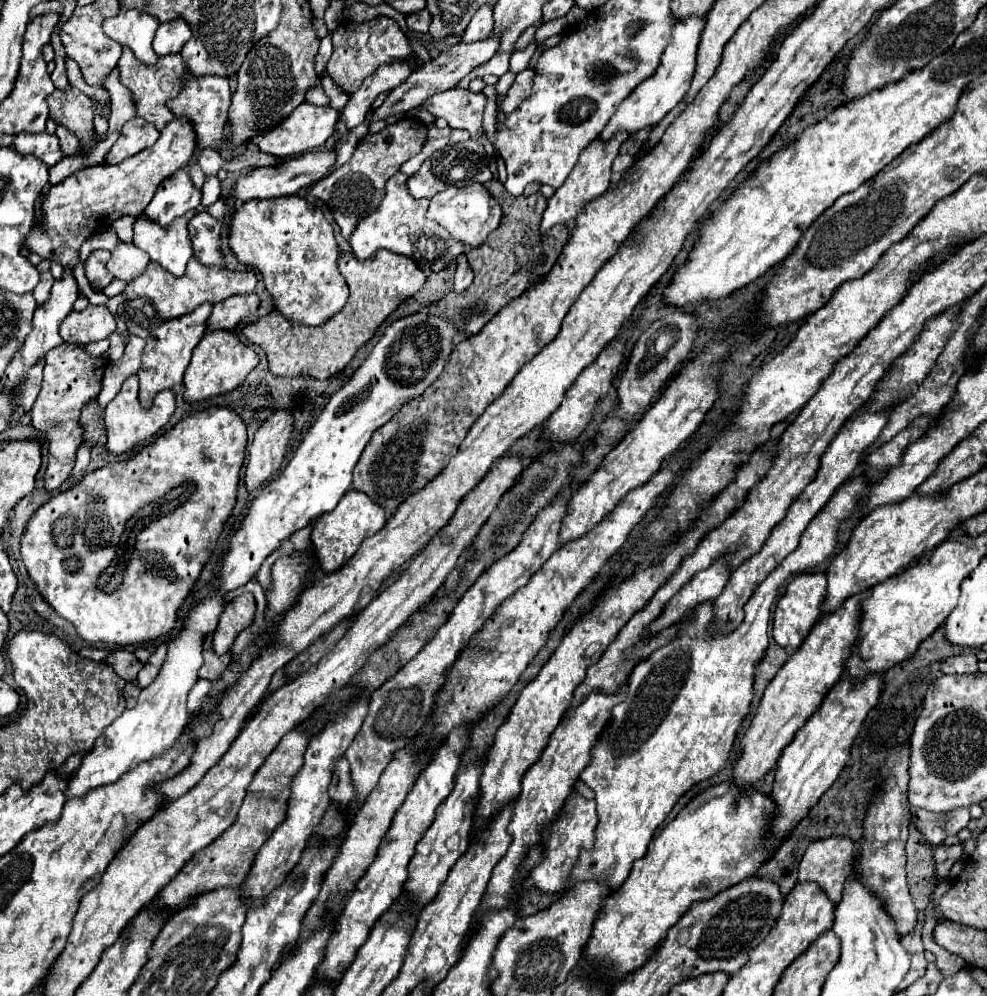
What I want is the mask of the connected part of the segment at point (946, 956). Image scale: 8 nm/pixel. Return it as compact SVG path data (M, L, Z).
M929 903L929 907L925 909L925 927L922 928L922 941L926 951L930 951L935 955L935 963L944 977L948 977L957 973L965 967L966 963L961 957L949 953L933 941L933 929L935 929L937 921L933 915L933 903Z

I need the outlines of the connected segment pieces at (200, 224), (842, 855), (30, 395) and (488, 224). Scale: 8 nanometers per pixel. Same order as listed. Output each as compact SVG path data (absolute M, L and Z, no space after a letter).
M195 213L187 225L189 237L193 241L193 257L207 267L225 269L221 253L221 233L223 225L209 213Z
M827 837L813 841L801 863L799 883L813 881L837 905L841 901L843 881L855 859L855 845L847 837Z
M41 359L41 361L31 369L31 373L27 373L27 377L25 377L25 381L23 381L21 405L23 405L27 411L33 407L33 401L35 401L35 397L39 395L41 381L43 381L43 365L45 365L45 361Z
M475 183L475 185L469 185L469 187L451 187L451 189L445 189L445 191L437 193L435 197L431 197L427 217L437 221L439 225L443 225L451 233L451 237L477 247L487 239L487 235L491 231L495 231L499 227L501 207L487 193L487 189L483 185Z

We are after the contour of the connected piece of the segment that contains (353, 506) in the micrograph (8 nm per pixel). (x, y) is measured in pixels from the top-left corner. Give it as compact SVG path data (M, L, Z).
M355 489L347 491L347 497L343 497L343 501L339 501L339 505L331 513L323 513L323 517L319 517L319 521L313 523L311 541L321 571L323 573L337 571L347 559L353 557L363 539L375 535L379 529L385 527L385 523L387 519L383 507L373 503L365 493L359 493Z

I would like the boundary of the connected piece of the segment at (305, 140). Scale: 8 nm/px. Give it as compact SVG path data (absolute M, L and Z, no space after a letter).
M303 103L299 105L289 117L285 117L279 125L263 131L263 133L257 133L251 137L251 141L265 153L271 153L275 155L277 159L287 159L287 157L295 157L295 155L301 155L301 153L307 153L315 147L321 147L335 131L335 123L337 123L337 117L339 113L331 107L317 107L317 105L311 105L311 103Z

